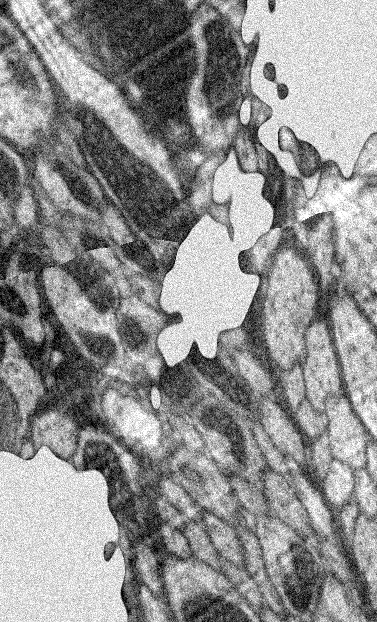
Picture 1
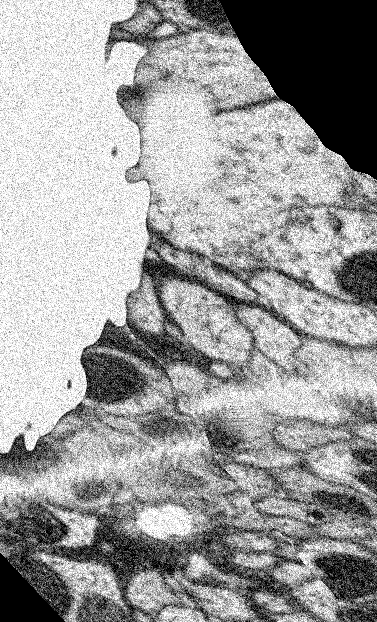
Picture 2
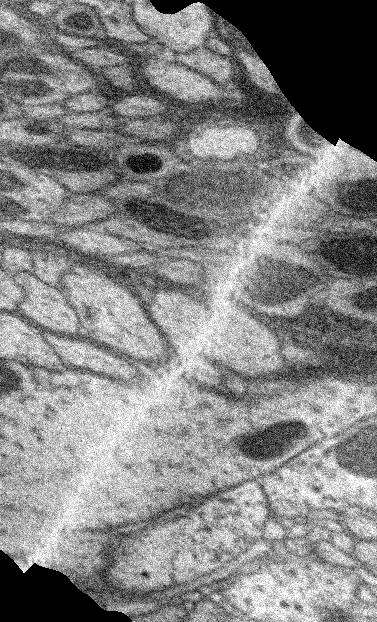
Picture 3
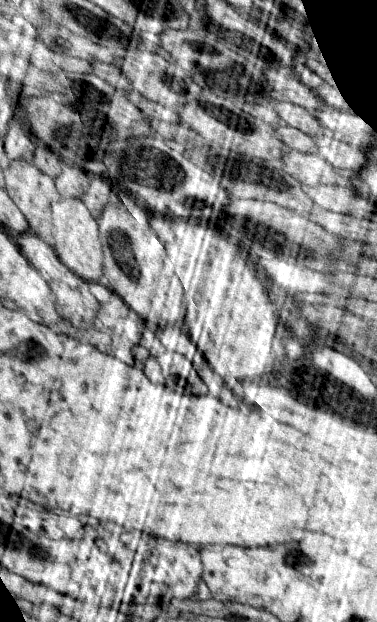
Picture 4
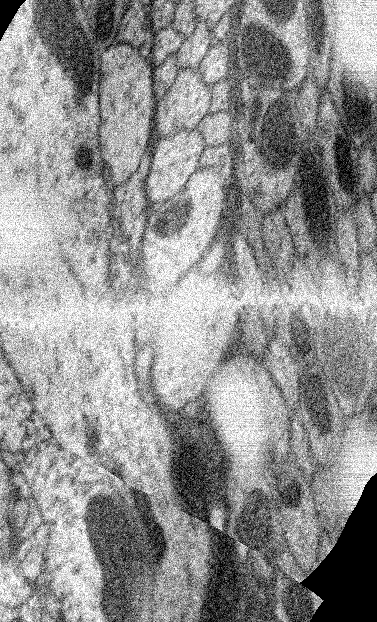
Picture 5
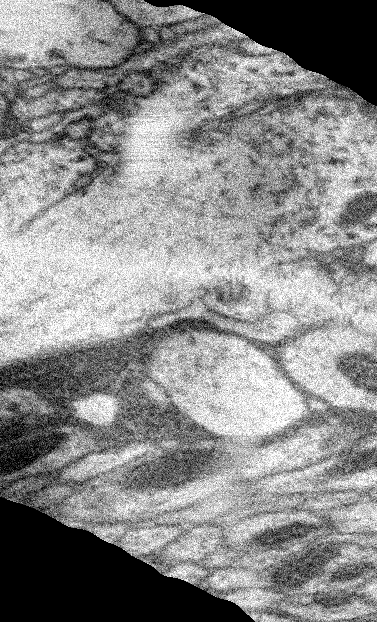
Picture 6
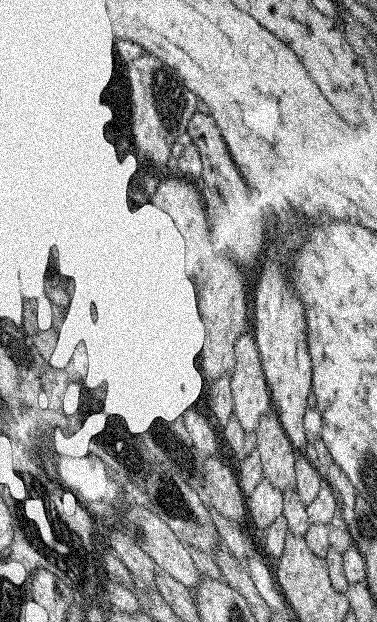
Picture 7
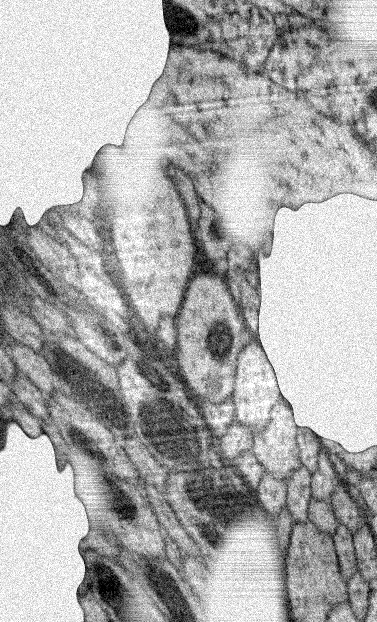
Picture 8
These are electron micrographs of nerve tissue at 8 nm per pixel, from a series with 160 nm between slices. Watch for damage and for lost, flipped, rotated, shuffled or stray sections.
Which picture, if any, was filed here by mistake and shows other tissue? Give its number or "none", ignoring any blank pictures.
none

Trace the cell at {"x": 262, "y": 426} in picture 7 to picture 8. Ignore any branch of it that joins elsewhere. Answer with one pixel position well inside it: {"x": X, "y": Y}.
{"x": 275, "y": 447}

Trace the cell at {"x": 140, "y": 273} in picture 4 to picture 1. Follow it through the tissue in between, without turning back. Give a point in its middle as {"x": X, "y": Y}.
{"x": 289, "y": 307}

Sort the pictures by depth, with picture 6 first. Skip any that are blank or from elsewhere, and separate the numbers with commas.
6, 4, 8, 5, 3, 2, 1, 7

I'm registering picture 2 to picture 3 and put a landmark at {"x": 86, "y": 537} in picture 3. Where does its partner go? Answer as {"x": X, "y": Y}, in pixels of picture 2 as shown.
{"x": 260, "y": 100}

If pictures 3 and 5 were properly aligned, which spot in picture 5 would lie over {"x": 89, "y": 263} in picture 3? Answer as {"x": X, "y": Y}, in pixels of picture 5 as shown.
{"x": 212, "y": 211}

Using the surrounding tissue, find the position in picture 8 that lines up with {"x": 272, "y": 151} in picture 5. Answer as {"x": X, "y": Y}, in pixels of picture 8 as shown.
{"x": 179, "y": 435}

